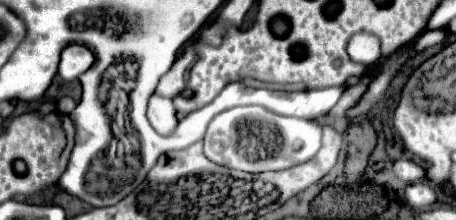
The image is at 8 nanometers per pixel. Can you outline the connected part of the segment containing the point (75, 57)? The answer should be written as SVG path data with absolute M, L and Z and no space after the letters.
M69 44L61 52L61 64L59 64L59 76L63 80L75 80L85 70L89 70L93 64L93 52L83 44Z

